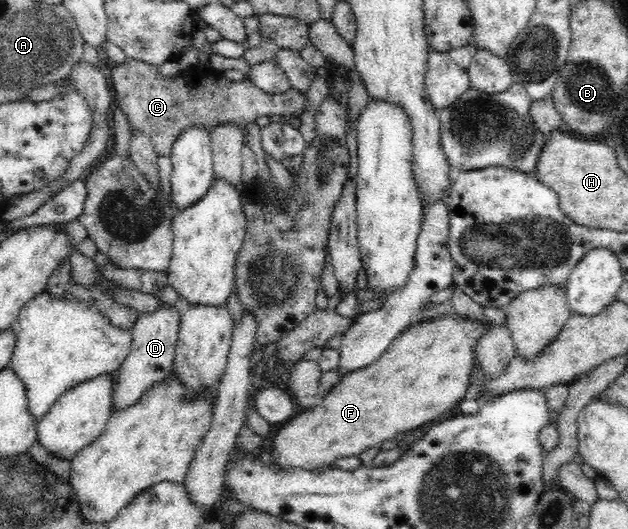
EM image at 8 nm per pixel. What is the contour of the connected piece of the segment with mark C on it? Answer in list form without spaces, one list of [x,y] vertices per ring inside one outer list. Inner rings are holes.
[[[125,58],[121,63],[113,65],[111,83],[115,89],[117,105],[127,115],[127,121],[131,122],[131,128],[137,128],[147,135],[157,155],[165,157],[170,157],[173,142],[187,126],[207,128],[209,133],[217,124],[223,122],[235,122],[241,128],[245,128],[249,122],[255,121],[259,116],[301,115],[306,102],[303,92],[293,88],[285,91],[285,93],[265,93],[249,77],[233,81],[229,80],[223,72],[217,72],[215,69],[206,70],[202,67],[179,68],[170,77],[163,76],[159,72],[159,66],[133,58]]]

